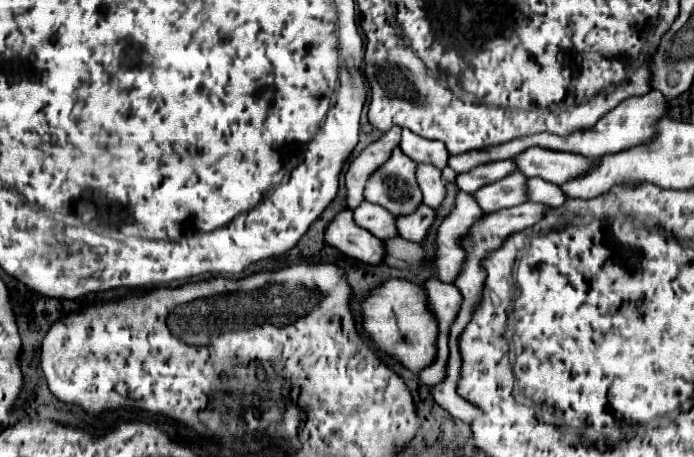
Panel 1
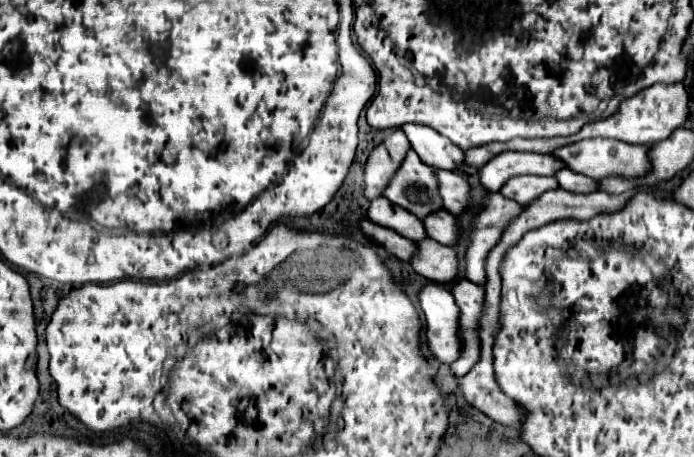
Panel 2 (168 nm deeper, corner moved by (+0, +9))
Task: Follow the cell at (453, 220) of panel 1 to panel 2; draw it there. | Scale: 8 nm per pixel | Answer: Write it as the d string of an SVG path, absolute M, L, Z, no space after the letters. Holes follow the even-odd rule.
M492 192L486 198L486 208L476 214L470 228L470 248L466 252L466 278L484 286L484 260L492 250L492 244L502 236L508 220L522 212L526 206L504 198L500 192Z

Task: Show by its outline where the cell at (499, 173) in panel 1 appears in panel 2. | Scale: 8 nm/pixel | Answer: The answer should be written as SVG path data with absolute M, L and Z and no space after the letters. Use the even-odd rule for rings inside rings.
M502 152L480 168L480 182L490 192L498 192L502 184L506 184L514 176L554 176L560 168L564 168L564 164L560 164L560 160L556 160L556 156L552 154Z

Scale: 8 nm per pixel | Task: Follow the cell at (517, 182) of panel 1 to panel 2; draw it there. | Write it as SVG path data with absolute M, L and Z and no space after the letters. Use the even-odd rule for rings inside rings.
M516 176L502 186L500 194L514 198L520 204L530 204L530 200L536 200L536 196L554 188L558 188L554 176Z

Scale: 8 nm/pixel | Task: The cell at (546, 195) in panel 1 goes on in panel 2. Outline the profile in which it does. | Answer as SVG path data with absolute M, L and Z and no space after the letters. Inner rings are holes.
M568 168L556 174L560 188L568 192L596 192L596 180L588 180L588 176L576 176L576 172L568 172Z

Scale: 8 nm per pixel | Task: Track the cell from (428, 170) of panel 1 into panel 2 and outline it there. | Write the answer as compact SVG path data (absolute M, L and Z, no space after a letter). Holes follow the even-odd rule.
M438 170L438 182L440 182L440 196L444 200L444 208L456 216L470 210L470 184L456 172Z

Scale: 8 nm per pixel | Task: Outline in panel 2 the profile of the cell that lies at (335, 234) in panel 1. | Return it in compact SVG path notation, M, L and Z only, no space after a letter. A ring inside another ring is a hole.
M364 218L360 226L362 226L362 230L364 230L366 236L370 236L380 246L384 246L396 258L400 258L404 262L410 262L412 256L416 254L416 242L406 240L404 236L400 236L400 234L396 234L396 232L384 228L384 226L378 226L378 224L370 222L368 218Z

